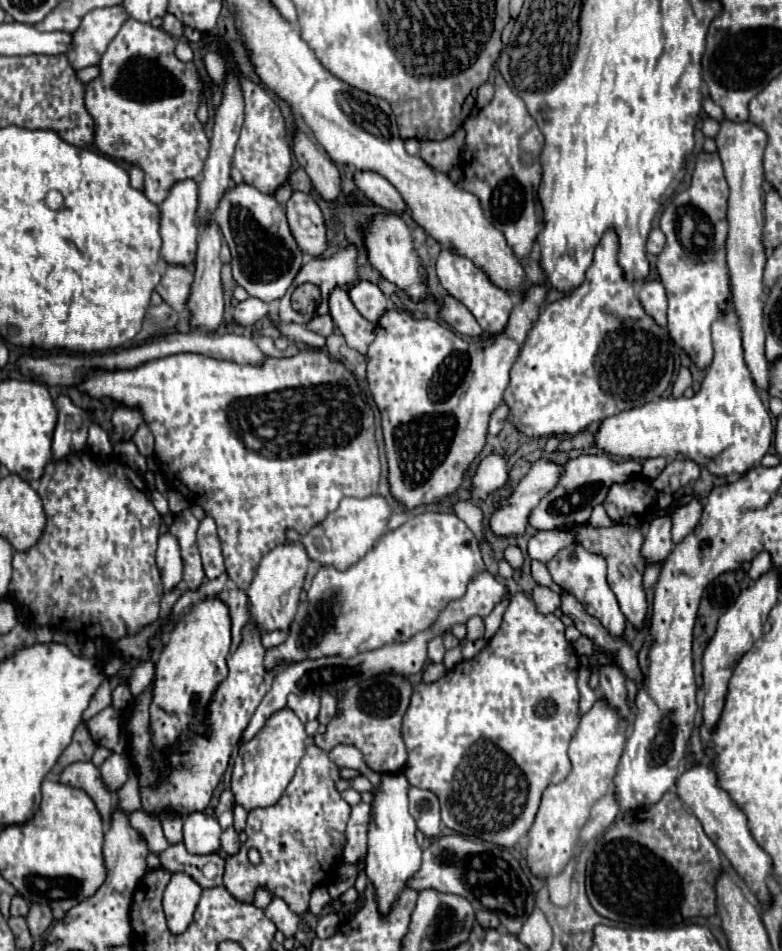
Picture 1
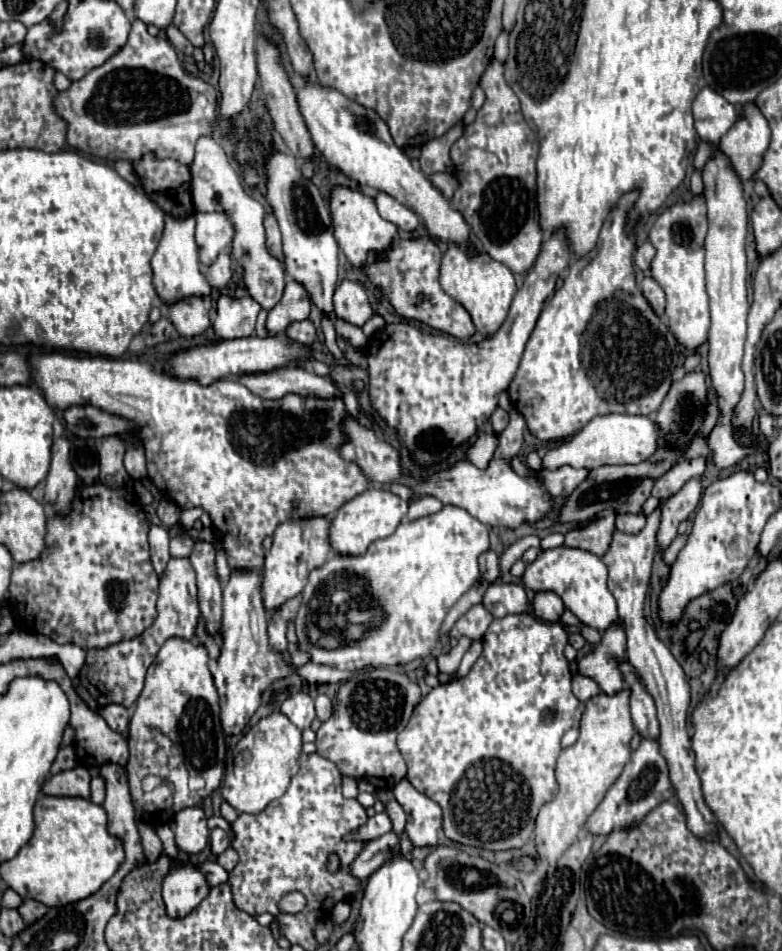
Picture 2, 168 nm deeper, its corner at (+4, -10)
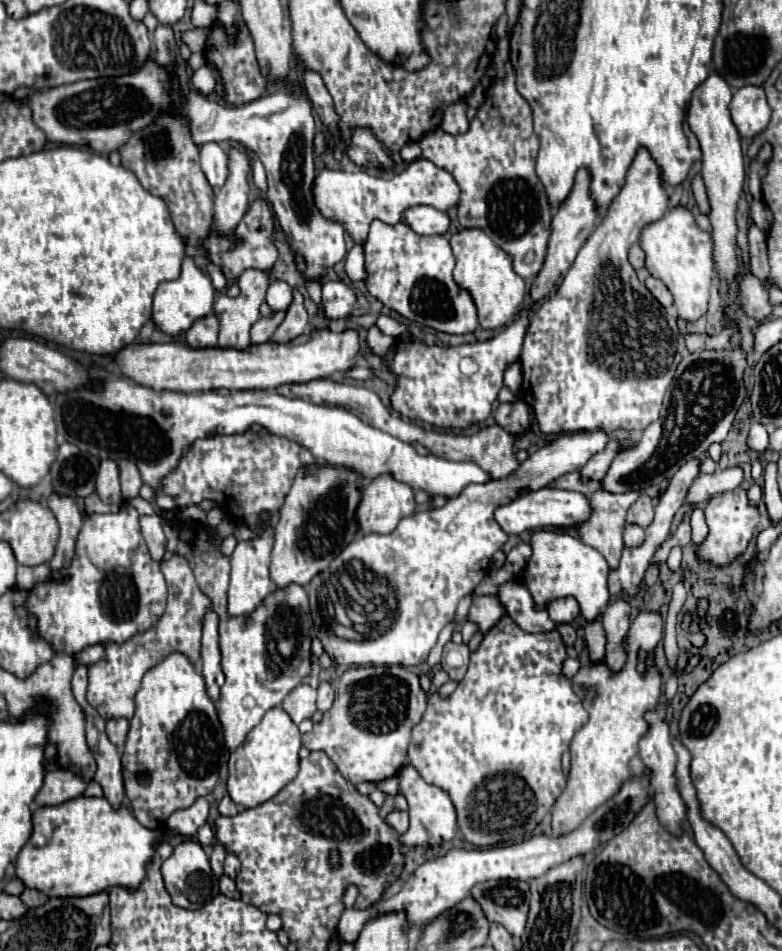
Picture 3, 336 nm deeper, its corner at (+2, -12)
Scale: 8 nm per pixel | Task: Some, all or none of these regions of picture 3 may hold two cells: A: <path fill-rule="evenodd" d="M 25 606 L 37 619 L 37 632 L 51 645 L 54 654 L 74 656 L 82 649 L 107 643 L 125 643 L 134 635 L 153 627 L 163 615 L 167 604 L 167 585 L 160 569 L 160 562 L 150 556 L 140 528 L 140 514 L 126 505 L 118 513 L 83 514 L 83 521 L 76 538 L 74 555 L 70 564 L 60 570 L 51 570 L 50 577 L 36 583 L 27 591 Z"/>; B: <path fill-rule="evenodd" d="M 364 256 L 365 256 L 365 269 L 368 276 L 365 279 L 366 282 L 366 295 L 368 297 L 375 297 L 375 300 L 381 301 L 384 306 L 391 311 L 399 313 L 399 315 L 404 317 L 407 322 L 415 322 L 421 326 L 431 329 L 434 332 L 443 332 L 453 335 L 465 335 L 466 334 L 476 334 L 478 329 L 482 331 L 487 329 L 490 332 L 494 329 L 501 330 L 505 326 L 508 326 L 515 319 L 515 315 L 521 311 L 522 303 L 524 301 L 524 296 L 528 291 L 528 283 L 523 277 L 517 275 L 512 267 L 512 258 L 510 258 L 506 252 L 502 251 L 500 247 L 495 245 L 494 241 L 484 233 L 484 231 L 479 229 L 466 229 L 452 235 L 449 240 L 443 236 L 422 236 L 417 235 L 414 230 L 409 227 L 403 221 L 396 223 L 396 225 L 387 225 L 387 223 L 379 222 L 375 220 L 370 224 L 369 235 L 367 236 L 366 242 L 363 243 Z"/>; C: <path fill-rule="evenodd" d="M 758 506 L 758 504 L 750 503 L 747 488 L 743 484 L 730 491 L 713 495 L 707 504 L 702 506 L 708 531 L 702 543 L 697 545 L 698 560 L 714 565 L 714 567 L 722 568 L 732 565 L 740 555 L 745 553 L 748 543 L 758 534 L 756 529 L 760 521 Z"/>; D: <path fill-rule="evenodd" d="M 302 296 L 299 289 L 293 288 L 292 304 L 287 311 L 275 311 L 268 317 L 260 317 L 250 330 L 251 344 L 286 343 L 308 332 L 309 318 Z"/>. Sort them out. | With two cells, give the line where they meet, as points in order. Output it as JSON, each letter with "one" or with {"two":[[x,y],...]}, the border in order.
{"A":"one","B":{"two":[[449,240],[449,247],[454,258],[453,280],[469,294],[474,303],[479,328]]},"C":"one","D":{"two":[[285,311],[283,319],[271,336],[271,340]]}}

